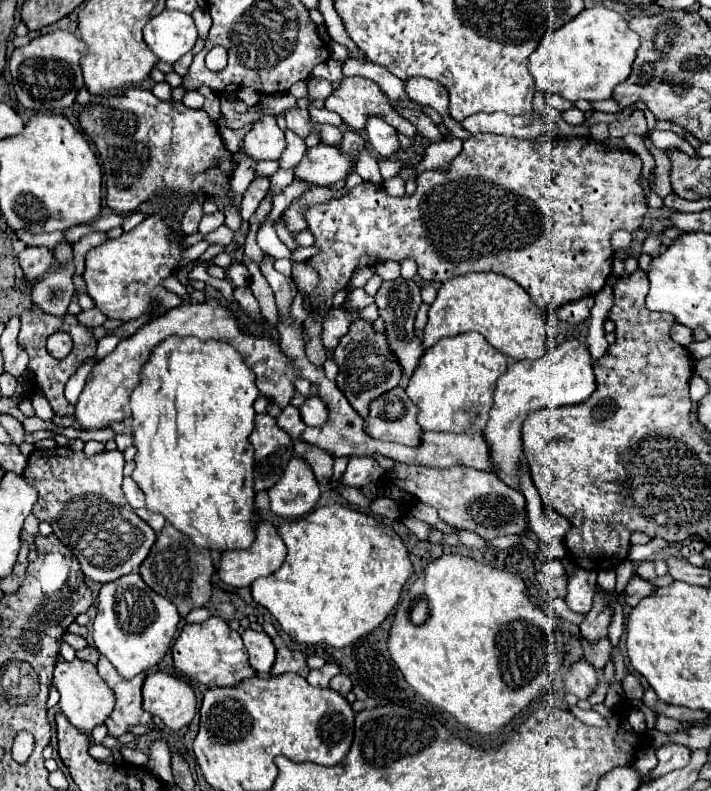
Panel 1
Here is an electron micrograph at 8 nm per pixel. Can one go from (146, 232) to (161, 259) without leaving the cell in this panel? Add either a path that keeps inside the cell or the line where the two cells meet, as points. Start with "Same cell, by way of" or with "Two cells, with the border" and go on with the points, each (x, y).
Same cell, by way of (150, 240), (146, 258), (157, 261)

